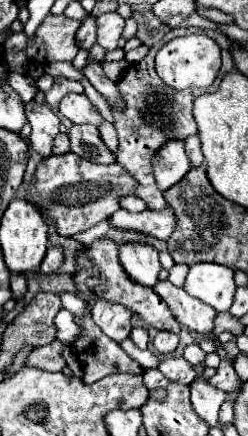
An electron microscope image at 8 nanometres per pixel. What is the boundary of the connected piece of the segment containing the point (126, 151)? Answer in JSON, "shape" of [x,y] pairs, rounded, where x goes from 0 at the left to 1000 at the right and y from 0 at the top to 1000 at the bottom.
{"shape":[[[782,64],[685,69],[637,101],[621,101],[605,110],[597,128],[581,138],[565,138],[556,147],[532,147],[508,161],[508,170],[492,174],[492,183],[476,188],[484,216],[500,216],[500,229],[516,229],[516,243],[500,257],[460,261],[468,303],[476,303],[476,321],[484,321],[484,335],[468,349],[468,372],[556,417],[540,445],[589,463],[597,482],[661,482],[669,477],[661,450],[613,408],[613,381],[605,381],[613,353],[629,353],[629,335],[645,335],[645,326],[669,326],[669,317],[742,321],[750,312],[790,307],[790,275],[774,266],[782,206],[742,206],[742,211],[677,206],[677,197],[661,197],[645,188],[645,179],[621,161],[629,119],[694,87],[758,83],[758,78],[782,78]]]}

